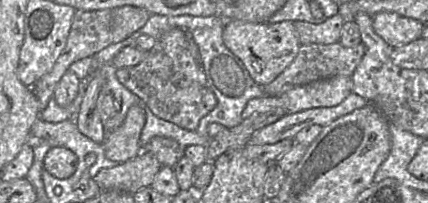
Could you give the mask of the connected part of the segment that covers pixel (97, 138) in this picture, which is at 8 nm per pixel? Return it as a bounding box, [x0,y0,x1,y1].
[74,69,106,143]

